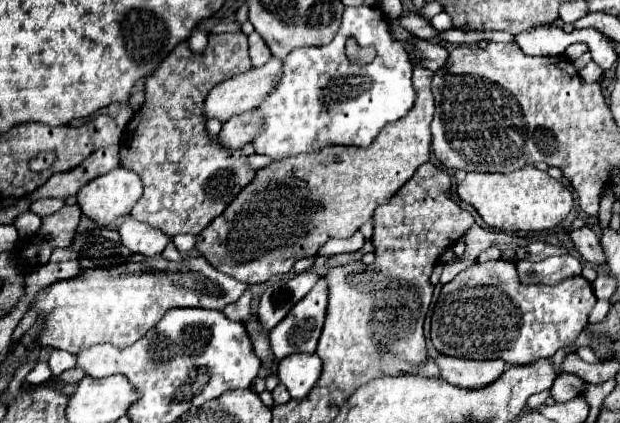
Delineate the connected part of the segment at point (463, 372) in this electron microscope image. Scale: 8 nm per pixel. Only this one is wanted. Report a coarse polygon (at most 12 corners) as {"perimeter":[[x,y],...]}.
{"perimeter":[[439,355],[445,381],[483,389],[505,371],[499,359],[467,361]]}

